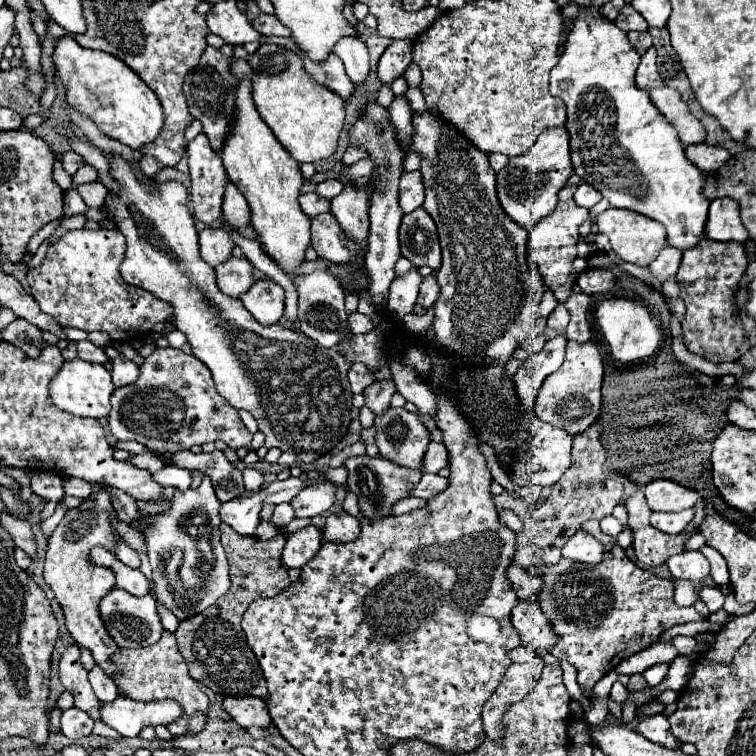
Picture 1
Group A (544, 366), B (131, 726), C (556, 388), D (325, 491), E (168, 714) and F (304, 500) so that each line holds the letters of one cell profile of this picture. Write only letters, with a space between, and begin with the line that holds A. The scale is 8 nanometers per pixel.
A
B E
C
D F

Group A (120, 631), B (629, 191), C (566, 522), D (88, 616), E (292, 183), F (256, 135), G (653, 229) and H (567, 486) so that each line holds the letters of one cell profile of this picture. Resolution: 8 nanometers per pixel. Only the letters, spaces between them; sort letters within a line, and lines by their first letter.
A
B
C H
D
E F
G

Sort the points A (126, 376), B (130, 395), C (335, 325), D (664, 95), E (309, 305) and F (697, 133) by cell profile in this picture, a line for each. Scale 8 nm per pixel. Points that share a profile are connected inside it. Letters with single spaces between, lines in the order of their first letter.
A
B
C E
D F

